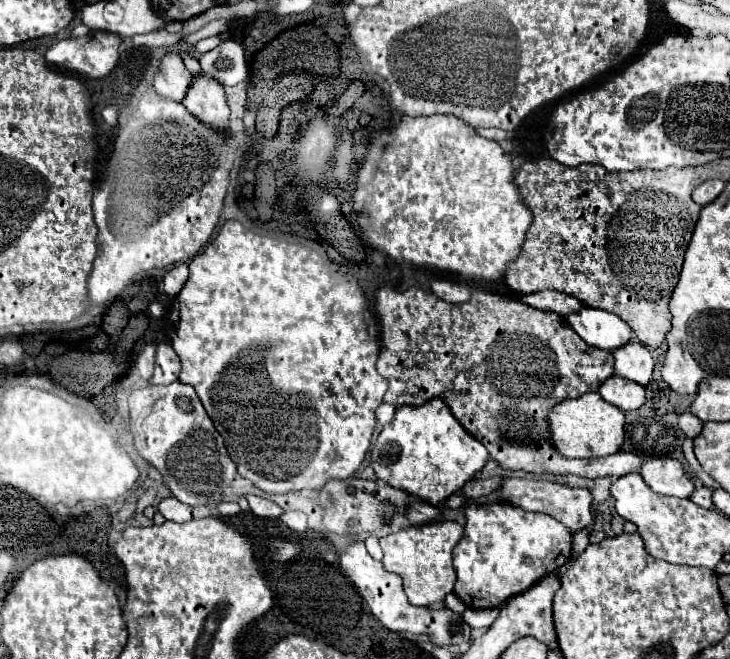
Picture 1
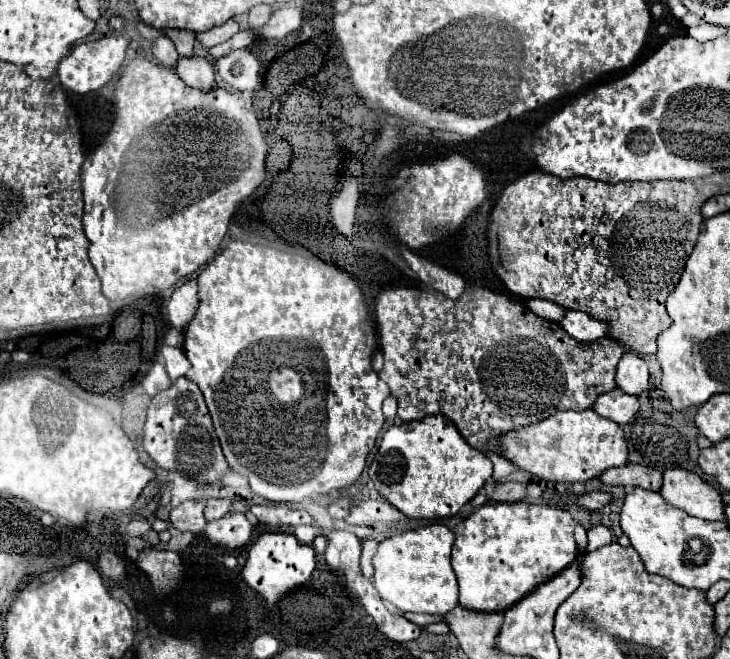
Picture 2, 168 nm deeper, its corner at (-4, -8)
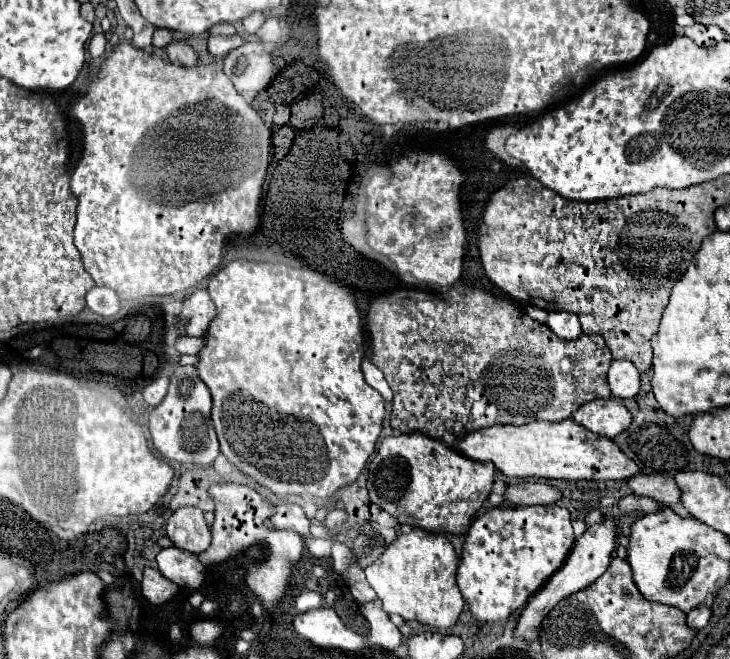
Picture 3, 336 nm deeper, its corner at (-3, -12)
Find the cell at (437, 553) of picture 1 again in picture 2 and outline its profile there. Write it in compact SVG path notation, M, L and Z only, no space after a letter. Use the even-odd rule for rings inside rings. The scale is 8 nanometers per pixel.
M428 524L378 542L372 556L374 586L382 598L402 612L444 615L458 604L458 582L450 566L454 532L444 524Z

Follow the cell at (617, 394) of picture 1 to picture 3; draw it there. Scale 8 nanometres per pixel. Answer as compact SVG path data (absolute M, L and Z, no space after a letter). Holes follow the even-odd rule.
M621 398L587 402L571 418L577 424L589 428L591 432L599 432L601 436L611 436L611 438L615 438L631 424L631 412L625 408Z

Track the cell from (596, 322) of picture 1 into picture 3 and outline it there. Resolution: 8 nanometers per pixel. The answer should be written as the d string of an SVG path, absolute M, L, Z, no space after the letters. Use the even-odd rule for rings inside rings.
M551 312L545 324L563 340L577 340L581 336L579 318L571 312Z

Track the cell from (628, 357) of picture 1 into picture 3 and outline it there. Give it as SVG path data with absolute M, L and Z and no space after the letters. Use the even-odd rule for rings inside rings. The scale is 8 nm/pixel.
M613 360L607 380L609 380L609 388L611 388L613 396L623 398L623 400L637 396L639 386L641 386L639 370L629 360Z

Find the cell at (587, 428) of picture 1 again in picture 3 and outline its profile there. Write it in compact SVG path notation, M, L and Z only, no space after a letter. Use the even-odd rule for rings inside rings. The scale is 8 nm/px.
M571 418L561 422L531 422L525 426L491 426L459 438L455 448L479 462L493 462L505 476L545 480L627 480L639 474L639 466L619 446L595 432L589 432Z

